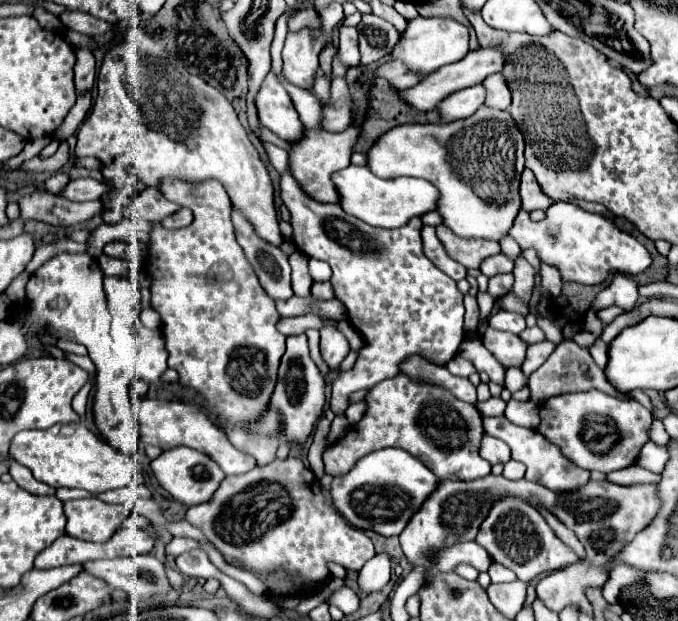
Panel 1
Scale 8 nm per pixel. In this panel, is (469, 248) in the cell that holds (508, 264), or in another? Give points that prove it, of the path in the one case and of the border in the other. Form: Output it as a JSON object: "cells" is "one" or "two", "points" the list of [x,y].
{"cells":"two","points":[[479,269],[480,265],[482,264],[482,261],[486,257],[497,255],[501,252]]}

